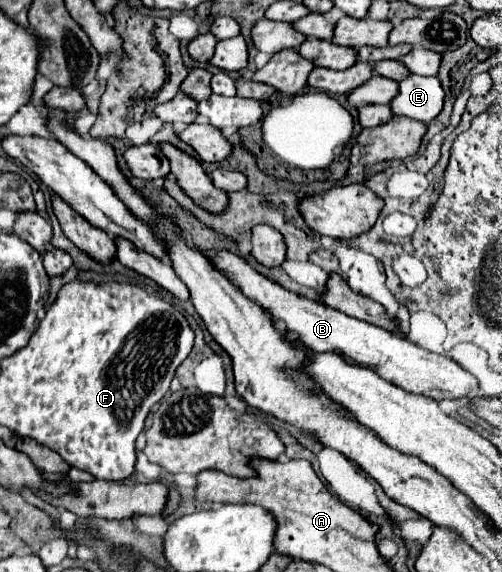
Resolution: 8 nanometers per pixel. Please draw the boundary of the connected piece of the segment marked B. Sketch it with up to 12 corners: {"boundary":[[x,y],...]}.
{"boundary":[[202,251],[316,353],[408,393],[468,397],[452,359],[296,295],[232,251]]}

